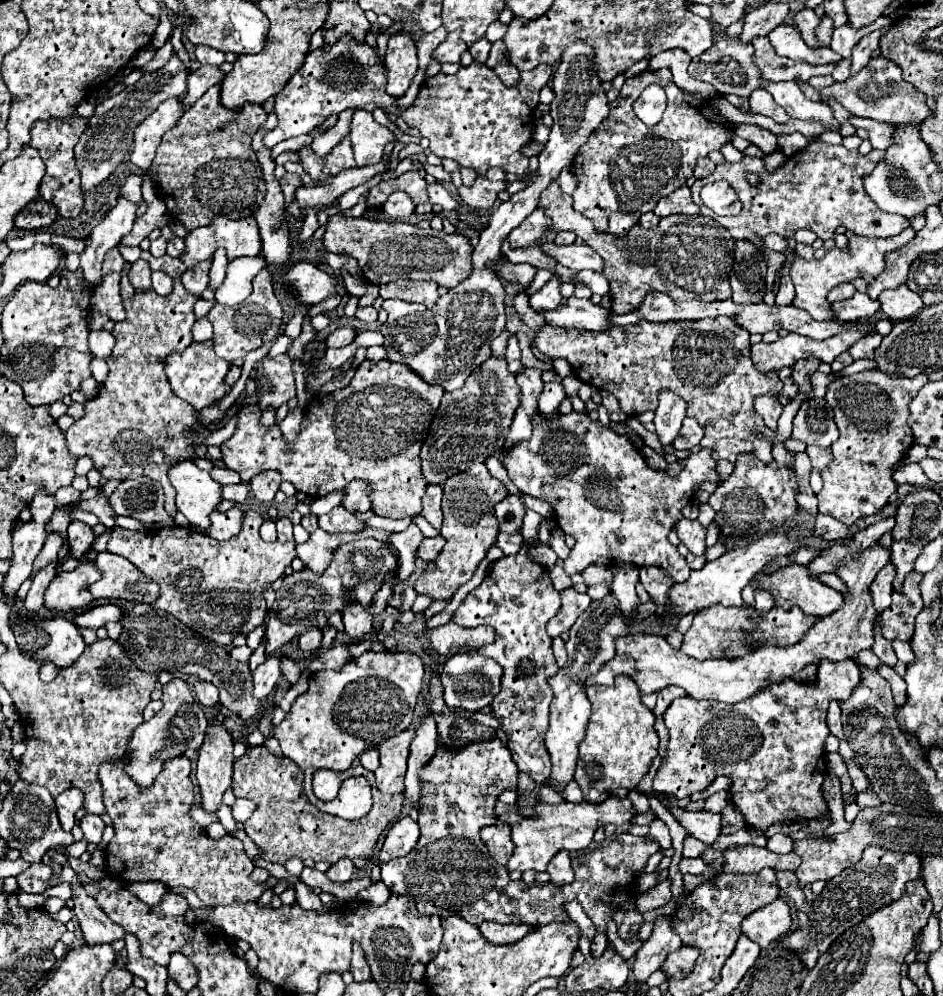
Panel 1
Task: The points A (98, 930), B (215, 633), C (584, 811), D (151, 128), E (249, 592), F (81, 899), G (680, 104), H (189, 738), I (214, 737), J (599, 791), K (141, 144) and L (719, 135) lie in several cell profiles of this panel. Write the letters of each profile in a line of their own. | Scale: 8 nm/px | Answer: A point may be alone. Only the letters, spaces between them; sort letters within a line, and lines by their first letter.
A F
B E
C
D K
G L
H
I
J

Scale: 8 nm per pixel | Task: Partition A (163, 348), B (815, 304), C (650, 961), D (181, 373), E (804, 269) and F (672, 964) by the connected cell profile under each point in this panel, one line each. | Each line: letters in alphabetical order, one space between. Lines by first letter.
A
B E
C
D
F

